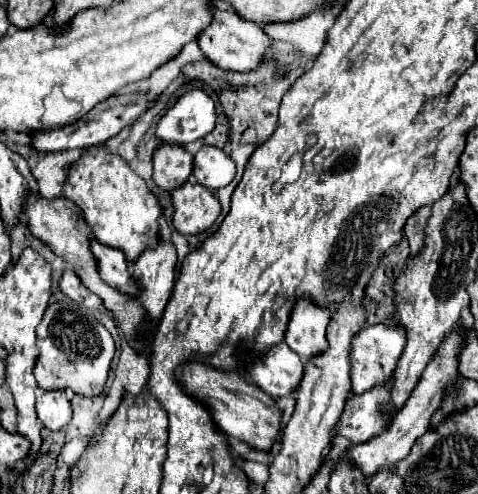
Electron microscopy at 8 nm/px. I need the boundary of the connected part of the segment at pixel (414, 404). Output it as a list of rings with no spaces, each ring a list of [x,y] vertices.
[[[452,332],[442,344],[440,344],[440,350],[438,354],[428,362],[418,386],[412,390],[410,398],[406,400],[406,404],[402,406],[402,410],[394,416],[392,424],[388,426],[388,430],[380,432],[378,436],[370,438],[368,442],[362,442],[362,444],[356,444],[356,446],[348,446],[344,456],[354,462],[368,478],[372,474],[376,474],[378,470],[382,468],[392,468],[398,460],[406,458],[410,454],[410,448],[412,444],[428,430],[428,422],[430,422],[430,416],[436,412],[436,406],[440,406],[440,394],[444,394],[444,378],[448,378],[448,374],[456,374],[458,370],[458,360],[456,360],[456,354],[458,354],[458,348],[462,344],[462,338]]]

